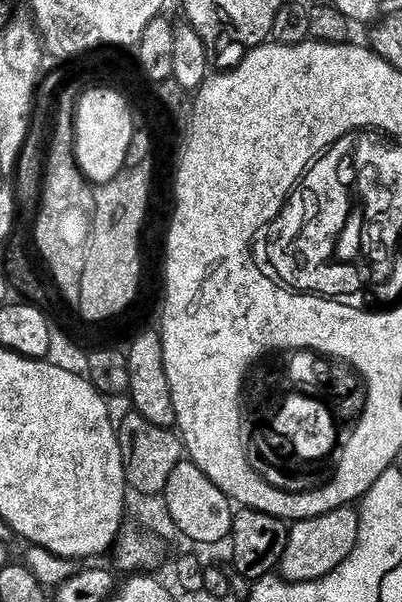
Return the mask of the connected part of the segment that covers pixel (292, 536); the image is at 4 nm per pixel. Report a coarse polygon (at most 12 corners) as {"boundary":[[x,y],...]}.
{"boundary":[[350,506],[291,523],[278,574],[317,581],[353,553]]}

